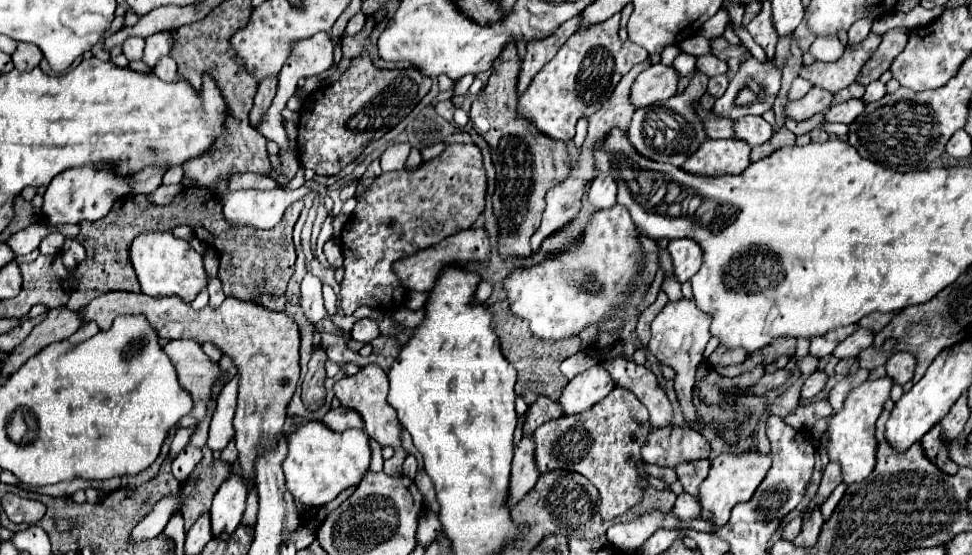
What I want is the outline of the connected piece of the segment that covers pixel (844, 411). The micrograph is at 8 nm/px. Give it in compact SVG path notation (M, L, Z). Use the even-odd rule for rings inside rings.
M888 375L854 387L846 397L844 407L828 423L828 431L830 431L828 455L830 455L830 459L836 459L842 463L842 473L844 473L846 483L864 481L874 471L876 451L878 451L878 441L874 435L874 423L880 417L884 403L890 399L892 387L894 387L894 381L890 381Z

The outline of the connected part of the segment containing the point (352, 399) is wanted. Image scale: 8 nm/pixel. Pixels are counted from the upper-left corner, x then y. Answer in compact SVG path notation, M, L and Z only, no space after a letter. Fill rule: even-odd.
M366 365L356 375L346 375L334 385L334 395L340 399L344 407L356 409L364 419L364 431L376 439L382 447L394 447L394 457L390 461L384 461L384 473L388 475L402 475L402 463L406 457L406 451L400 445L400 423L394 413L394 409L388 403L388 381L386 371L380 365Z

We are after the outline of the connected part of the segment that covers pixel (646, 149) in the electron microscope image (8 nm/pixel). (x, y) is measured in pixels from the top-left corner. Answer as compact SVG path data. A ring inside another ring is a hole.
M646 107L638 109L630 121L630 129L628 129L628 135L630 135L630 141L632 145L638 149L638 153L650 157L650 159L664 159L654 147L652 143L646 141L646 135L644 135L644 121L646 121Z

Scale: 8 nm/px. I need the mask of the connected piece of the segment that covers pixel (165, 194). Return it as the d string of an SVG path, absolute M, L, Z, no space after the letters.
M178 183L178 185L168 185L168 187L162 185L158 191L154 191L154 193L148 195L148 197L150 197L152 203L164 203L164 205L166 205L166 203L170 203L182 189L186 189L182 183Z

